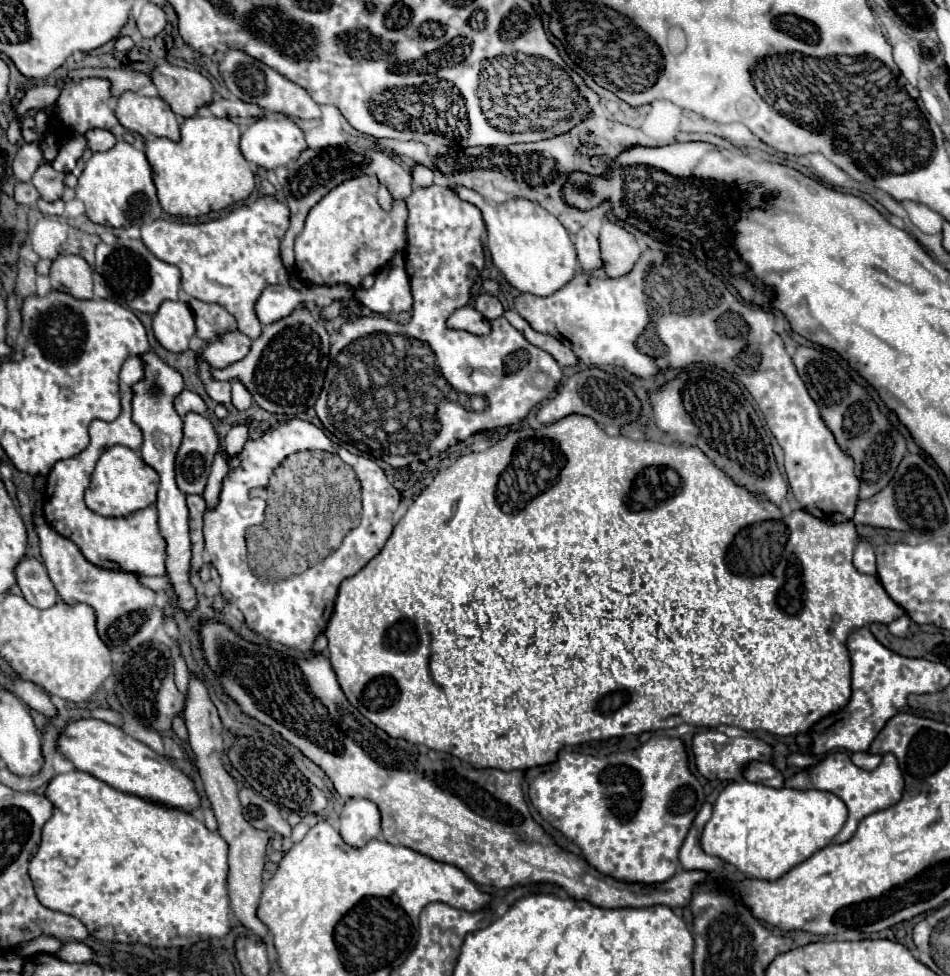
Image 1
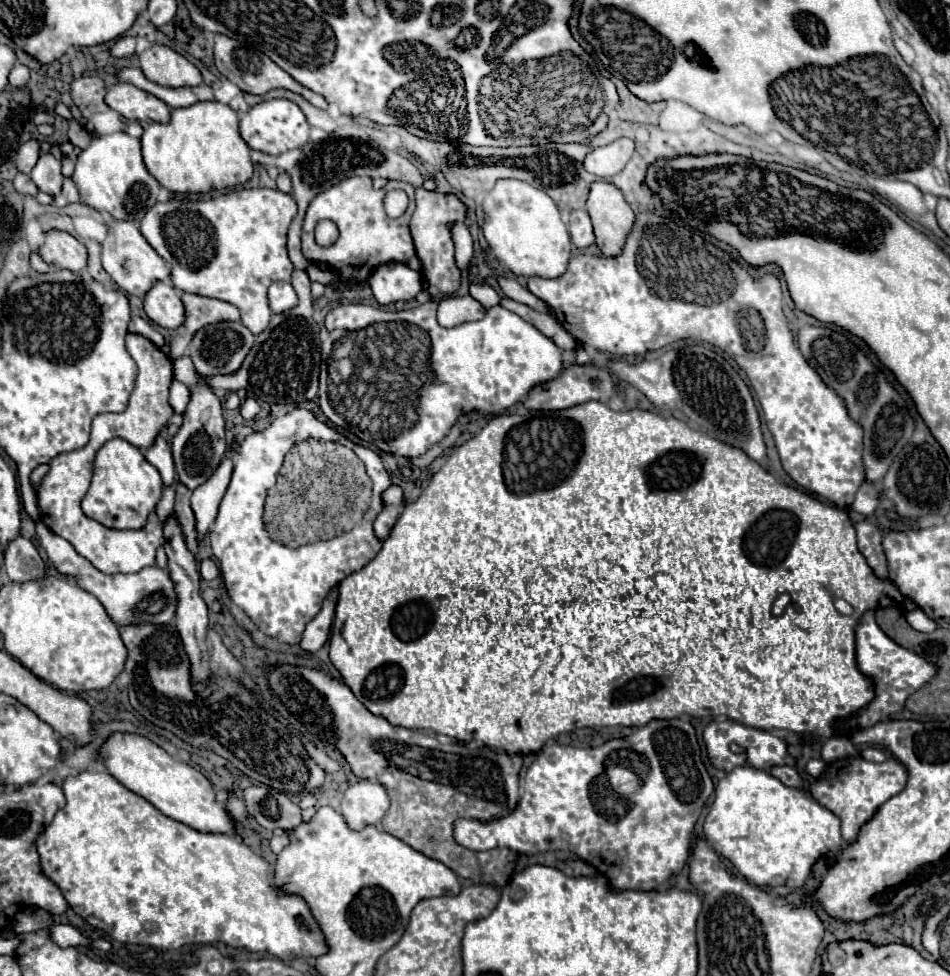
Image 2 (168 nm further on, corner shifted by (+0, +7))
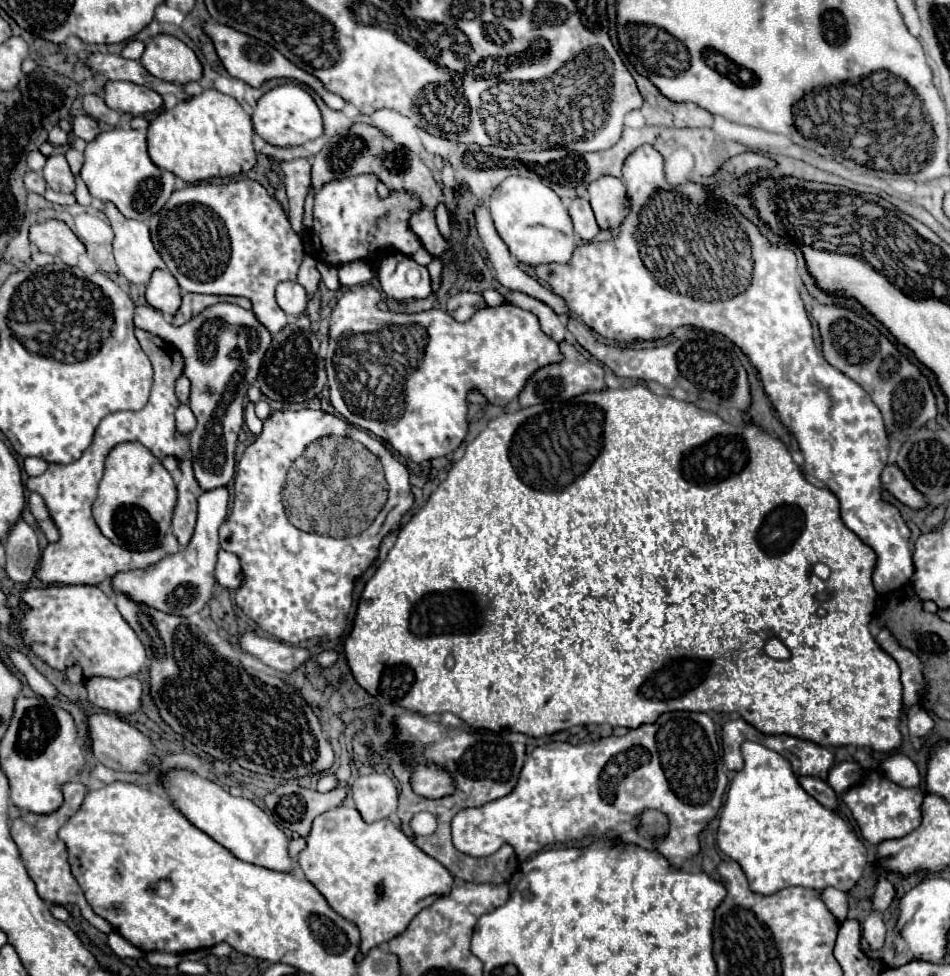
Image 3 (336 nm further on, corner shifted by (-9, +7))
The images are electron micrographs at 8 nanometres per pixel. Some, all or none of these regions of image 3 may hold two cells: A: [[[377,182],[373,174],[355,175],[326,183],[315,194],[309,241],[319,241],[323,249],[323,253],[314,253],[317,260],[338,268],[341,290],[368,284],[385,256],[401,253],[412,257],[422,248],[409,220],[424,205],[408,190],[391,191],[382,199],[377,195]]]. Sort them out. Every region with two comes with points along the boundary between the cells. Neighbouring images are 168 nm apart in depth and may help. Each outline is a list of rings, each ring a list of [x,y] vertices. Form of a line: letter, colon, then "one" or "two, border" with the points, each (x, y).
A: two, border (338, 267), (340, 264), (352, 260), (367, 261), (376, 267)

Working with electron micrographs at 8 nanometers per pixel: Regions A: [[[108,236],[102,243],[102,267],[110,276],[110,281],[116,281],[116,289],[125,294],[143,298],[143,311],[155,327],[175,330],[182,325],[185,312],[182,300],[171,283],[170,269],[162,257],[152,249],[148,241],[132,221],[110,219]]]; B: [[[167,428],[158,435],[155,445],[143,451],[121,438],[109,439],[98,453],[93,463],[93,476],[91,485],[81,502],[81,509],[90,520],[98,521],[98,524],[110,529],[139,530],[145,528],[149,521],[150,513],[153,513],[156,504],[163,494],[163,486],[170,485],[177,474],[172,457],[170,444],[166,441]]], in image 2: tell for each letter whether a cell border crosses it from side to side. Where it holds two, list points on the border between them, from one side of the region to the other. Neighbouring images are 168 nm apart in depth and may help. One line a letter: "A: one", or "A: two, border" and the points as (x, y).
A: two, border (169, 281), (157, 280), (143, 298)
B: two, border (144, 451), (145, 458), (157, 470), (164, 485)

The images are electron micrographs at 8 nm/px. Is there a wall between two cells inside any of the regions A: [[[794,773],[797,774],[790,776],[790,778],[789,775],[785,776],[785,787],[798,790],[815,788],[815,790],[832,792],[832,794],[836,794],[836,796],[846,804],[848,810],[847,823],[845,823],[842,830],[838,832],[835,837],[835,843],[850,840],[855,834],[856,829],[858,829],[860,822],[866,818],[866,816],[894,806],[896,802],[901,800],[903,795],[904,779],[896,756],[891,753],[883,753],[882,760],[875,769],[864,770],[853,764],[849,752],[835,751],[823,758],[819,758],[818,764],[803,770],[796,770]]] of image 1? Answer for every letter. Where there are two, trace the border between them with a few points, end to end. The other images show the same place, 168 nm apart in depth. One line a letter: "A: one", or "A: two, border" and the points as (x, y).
A: one

